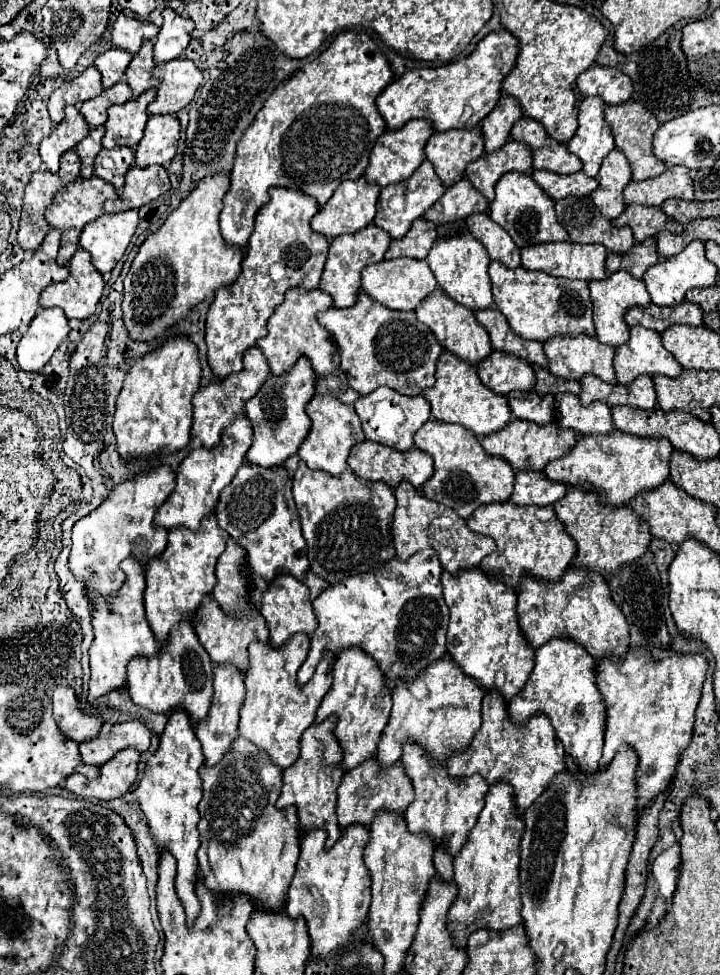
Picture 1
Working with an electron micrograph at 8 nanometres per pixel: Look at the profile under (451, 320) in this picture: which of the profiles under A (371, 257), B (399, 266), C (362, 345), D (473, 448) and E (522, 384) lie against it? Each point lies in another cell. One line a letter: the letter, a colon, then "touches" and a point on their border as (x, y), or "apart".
A: apart
B: touches (424, 299)
C: touches (429, 329)
D: apart
E: touches (485, 358)

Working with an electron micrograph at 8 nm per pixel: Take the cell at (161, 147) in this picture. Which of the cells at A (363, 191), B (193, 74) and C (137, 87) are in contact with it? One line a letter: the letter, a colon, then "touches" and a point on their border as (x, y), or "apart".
A: apart
B: touches (163, 114)
C: apart

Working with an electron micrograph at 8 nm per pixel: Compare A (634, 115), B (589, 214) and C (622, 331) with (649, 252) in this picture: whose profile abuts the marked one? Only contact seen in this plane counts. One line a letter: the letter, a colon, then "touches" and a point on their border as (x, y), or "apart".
A: apart
B: touches (623, 254)
C: touches (626, 272)

